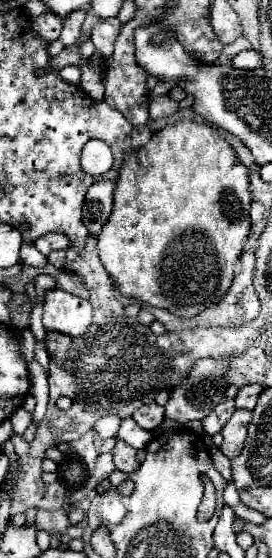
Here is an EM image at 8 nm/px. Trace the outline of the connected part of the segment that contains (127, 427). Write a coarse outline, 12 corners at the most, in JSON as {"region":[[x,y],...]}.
{"region":[[126,418],[116,434],[142,450],[154,436],[134,418]]}

